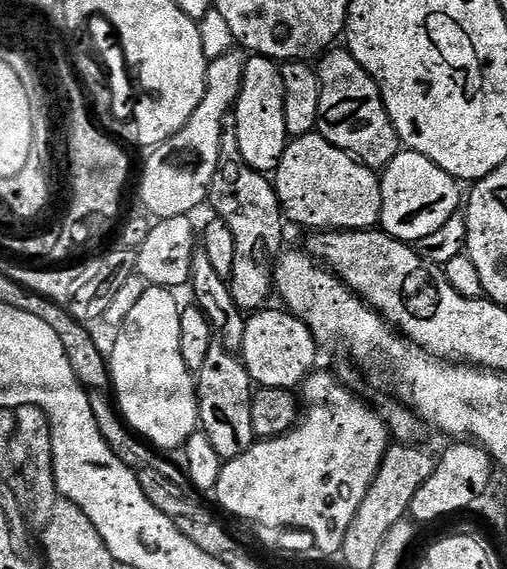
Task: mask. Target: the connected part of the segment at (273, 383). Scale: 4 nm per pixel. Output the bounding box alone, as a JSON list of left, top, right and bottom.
[239,309,319,391]

